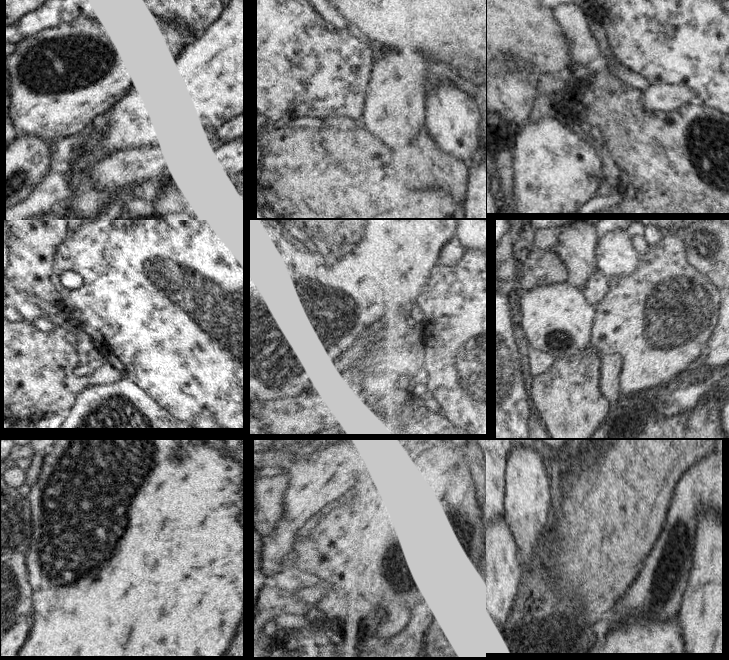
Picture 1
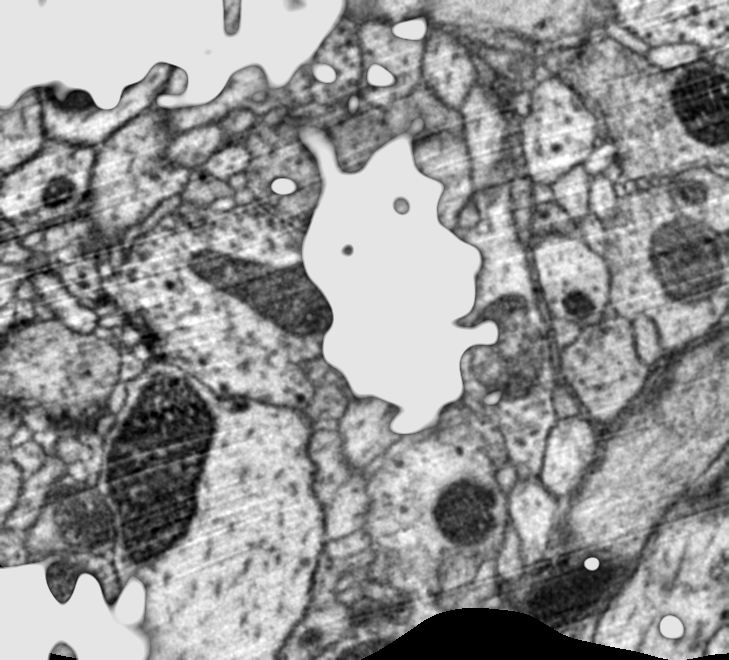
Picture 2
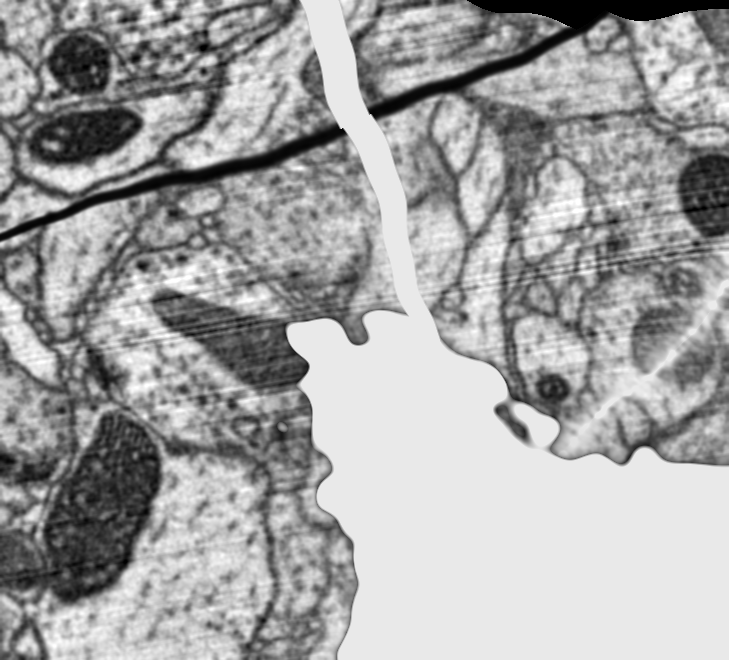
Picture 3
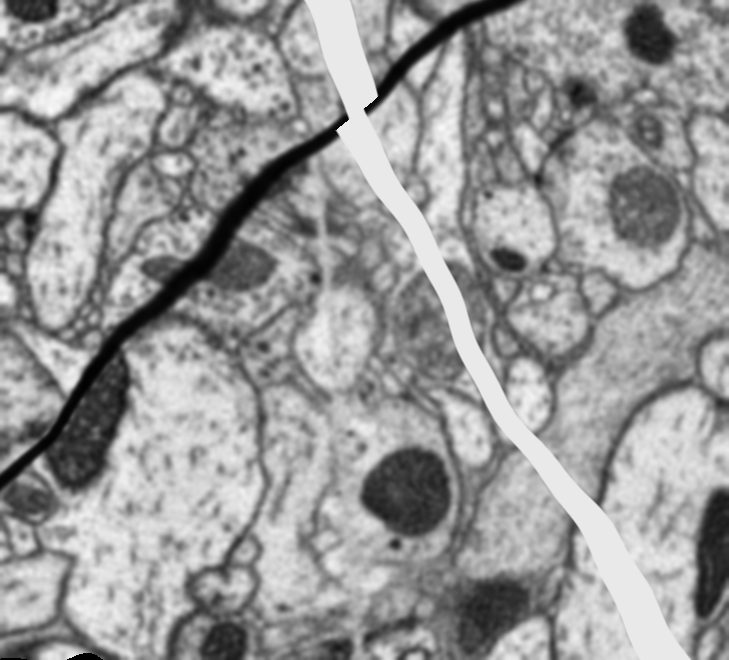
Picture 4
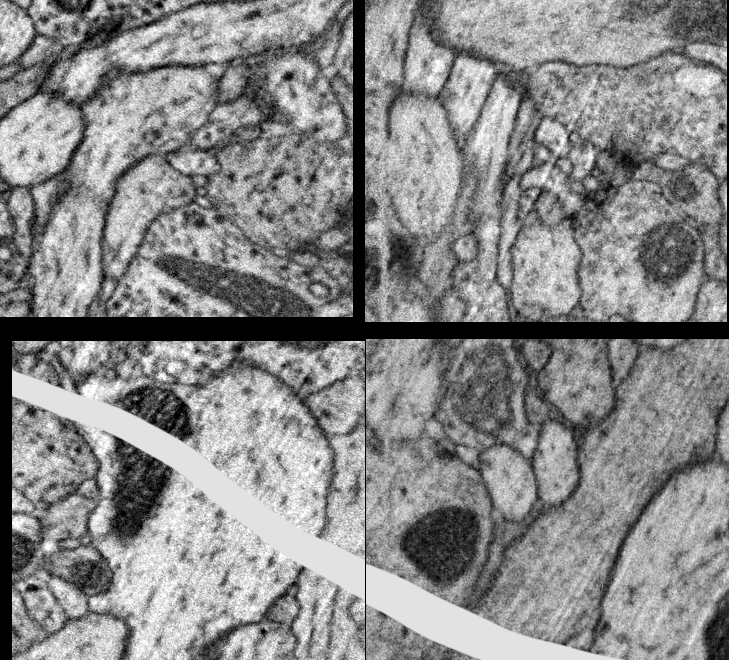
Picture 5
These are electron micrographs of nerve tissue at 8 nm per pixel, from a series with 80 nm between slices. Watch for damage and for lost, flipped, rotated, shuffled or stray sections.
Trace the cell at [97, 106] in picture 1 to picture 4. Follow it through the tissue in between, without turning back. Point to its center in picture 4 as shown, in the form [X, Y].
[41, 84]

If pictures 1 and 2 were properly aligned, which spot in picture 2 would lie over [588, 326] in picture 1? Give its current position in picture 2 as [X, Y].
[605, 289]

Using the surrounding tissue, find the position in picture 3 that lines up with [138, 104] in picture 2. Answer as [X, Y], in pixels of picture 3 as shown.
[119, 169]

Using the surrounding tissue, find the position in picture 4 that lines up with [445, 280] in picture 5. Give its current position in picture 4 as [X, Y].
[385, 239]

